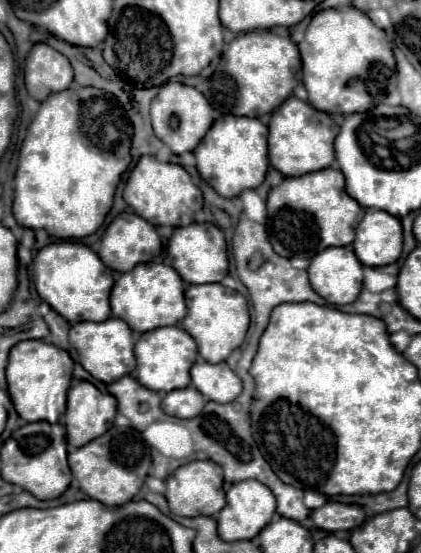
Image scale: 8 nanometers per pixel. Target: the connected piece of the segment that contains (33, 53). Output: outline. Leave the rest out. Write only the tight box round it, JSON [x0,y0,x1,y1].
[24,44,74,102]

